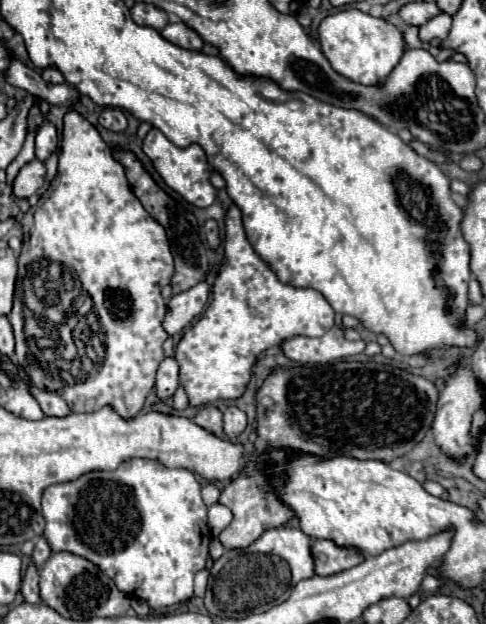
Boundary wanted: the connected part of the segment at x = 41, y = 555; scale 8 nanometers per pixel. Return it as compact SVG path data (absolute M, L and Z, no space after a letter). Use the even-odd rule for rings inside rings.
M40 537L40 539L38 539L38 543L36 543L36 547L34 547L34 553L32 553L34 563L36 563L38 567L42 567L42 565L44 565L44 561L46 561L50 555L52 555L52 549L50 549L48 541L46 541L44 537Z

